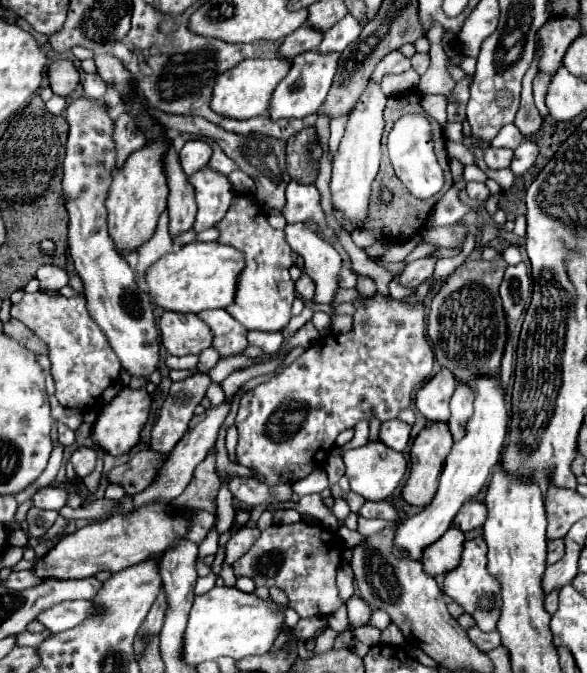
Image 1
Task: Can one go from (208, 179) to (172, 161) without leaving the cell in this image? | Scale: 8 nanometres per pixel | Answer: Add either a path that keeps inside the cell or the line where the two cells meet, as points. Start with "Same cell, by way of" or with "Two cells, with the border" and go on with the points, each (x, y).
Two cells, with the border (187, 176), (188, 182), (193, 186), (193, 193), (197, 204), (197, 214), (193, 229)

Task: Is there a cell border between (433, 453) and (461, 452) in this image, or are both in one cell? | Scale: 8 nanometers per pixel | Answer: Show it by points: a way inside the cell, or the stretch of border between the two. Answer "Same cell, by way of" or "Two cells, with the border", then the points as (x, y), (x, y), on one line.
Two cells, with the border (423, 509), (433, 500), (445, 459), (448, 457), (453, 443)

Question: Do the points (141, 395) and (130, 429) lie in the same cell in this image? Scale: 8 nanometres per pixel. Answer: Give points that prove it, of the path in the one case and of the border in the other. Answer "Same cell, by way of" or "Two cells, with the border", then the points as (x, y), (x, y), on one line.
Same cell, by way of (134, 412)

